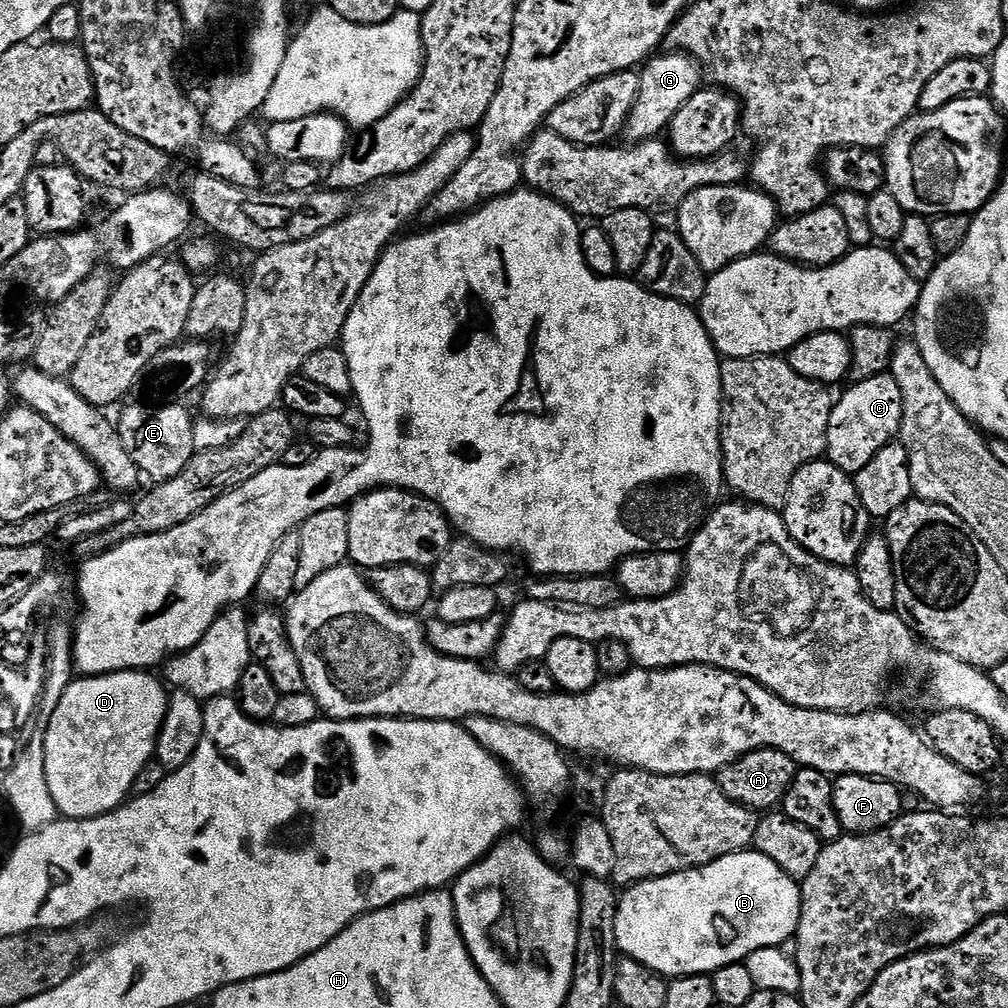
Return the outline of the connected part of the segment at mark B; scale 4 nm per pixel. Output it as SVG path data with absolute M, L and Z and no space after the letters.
M745 850L735 852L734 854L726 854L722 858L718 858L714 862L710 862L701 868L691 868L685 872L678 874L670 874L663 876L657 880L643 880L641 884L633 884L627 889L628 892L619 897L616 905L616 946L624 956L634 958L638 962L642 962L642 966L650 966L650 970L654 970L658 975L665 978L675 978L678 976L702 976L711 974L719 970L722 966L730 966L747 961L750 954L754 954L754 950L762 950L763 948L778 948L788 943L795 937L796 927L800 921L800 884L788 876L778 866L774 866L774 862L770 862L770 858L766 858L766 854L755 850Z

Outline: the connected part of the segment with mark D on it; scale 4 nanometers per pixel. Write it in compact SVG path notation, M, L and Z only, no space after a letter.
M129 670L108 672L105 676L85 676L73 679L62 694L50 718L44 743L46 786L50 786L50 798L54 798L61 817L89 820L114 811L129 799L138 770L156 755L156 739L168 709L169 693L164 692L161 677L152 675L156 674L148 670Z

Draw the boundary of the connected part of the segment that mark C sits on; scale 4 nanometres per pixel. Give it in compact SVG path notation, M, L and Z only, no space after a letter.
M885 374L857 380L845 390L832 405L828 427L828 450L826 459L838 470L854 474L882 450L882 446L893 443L900 435L904 403L898 382Z

